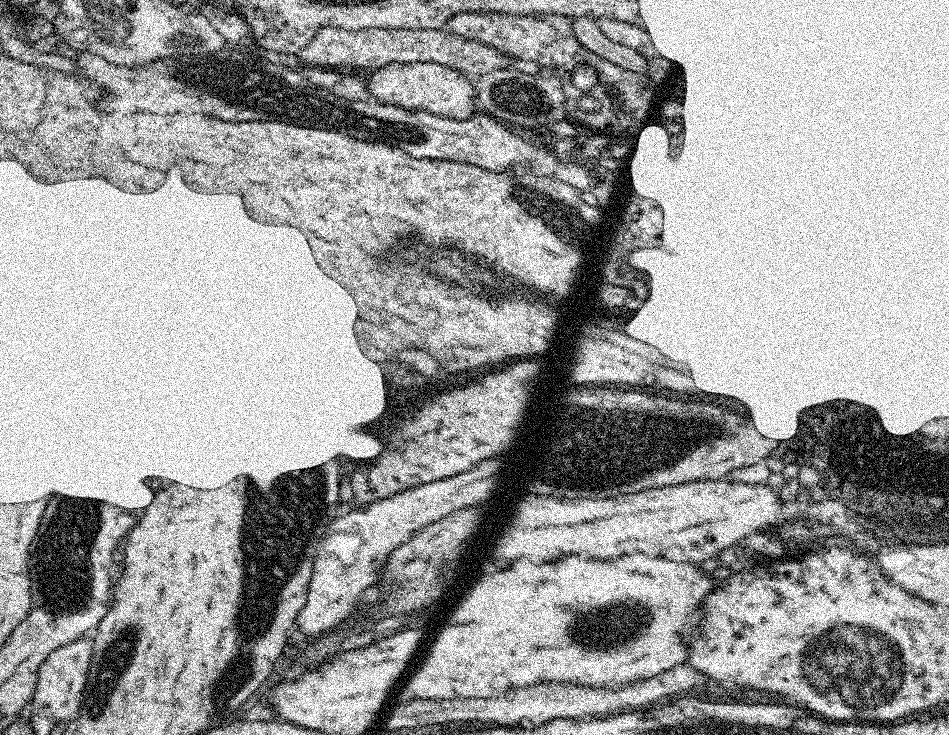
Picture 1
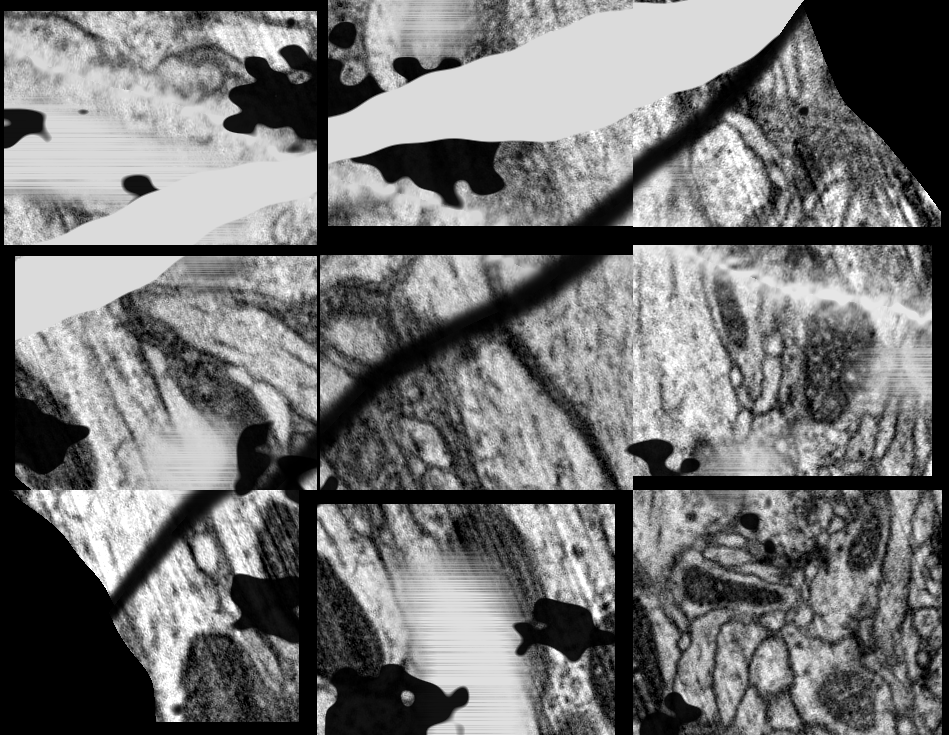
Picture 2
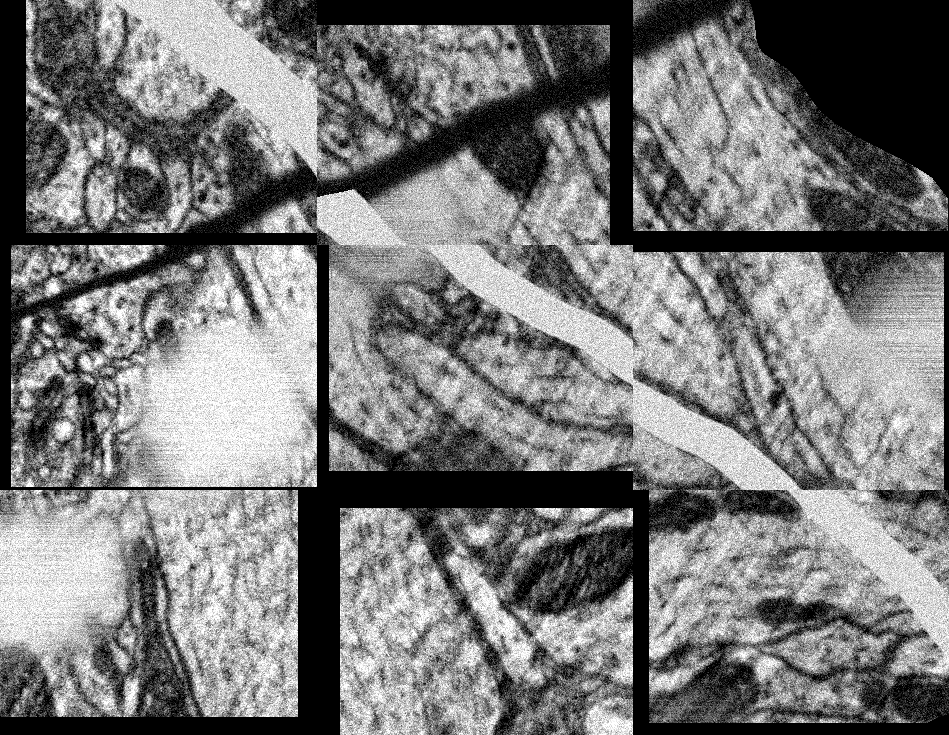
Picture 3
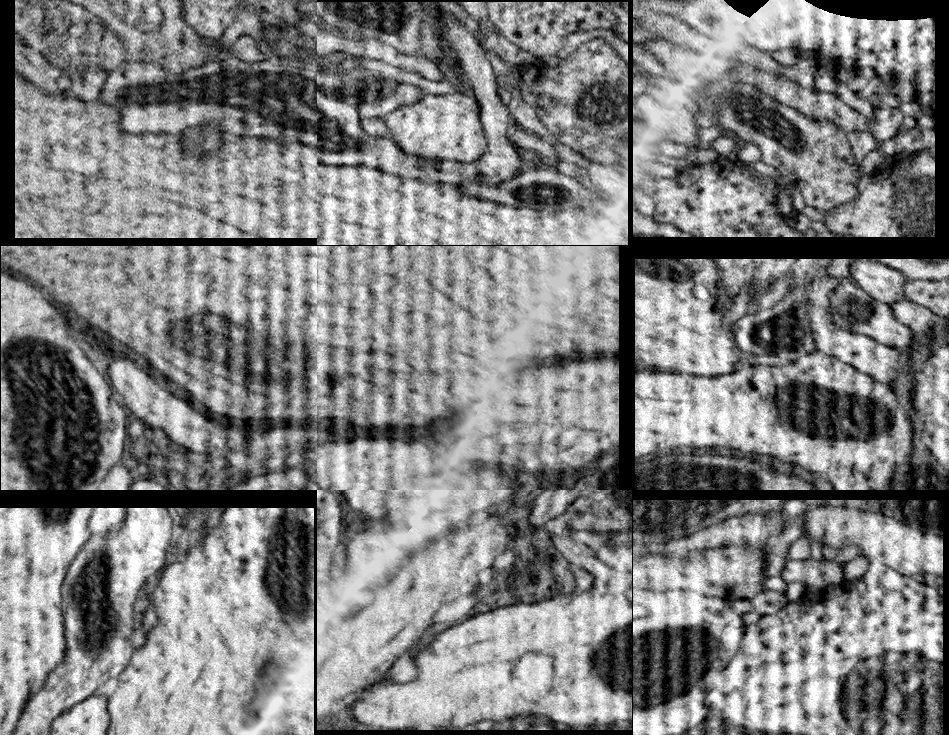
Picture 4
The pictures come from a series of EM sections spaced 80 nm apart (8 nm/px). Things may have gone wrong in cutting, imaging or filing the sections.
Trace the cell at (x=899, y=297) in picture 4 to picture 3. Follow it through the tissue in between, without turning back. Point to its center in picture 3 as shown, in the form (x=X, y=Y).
(x=101, y=205)

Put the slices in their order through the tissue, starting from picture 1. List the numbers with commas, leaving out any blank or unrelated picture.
1, 3, 4, 2

